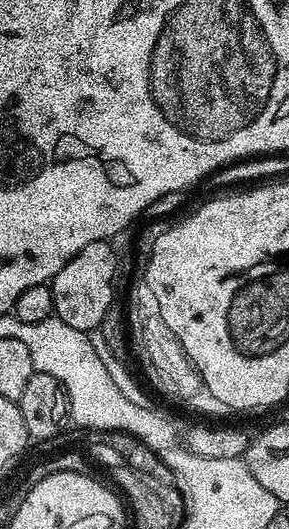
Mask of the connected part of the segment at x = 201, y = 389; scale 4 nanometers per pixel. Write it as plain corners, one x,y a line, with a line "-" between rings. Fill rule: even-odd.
128,305
128,311
138,313
138,315
128,315
128,317
136,317
136,319
128,319
128,340
132,346
133,356
138,356
147,379
164,396
171,397
172,400
179,401
190,409
199,409
202,413
224,415
224,403
228,401
220,403
210,395
210,391
206,391
206,387
200,383
200,379
194,373
194,361
188,361
190,354
185,350
181,338
176,337
176,333
168,325
162,327
160,319
154,315
152,305

